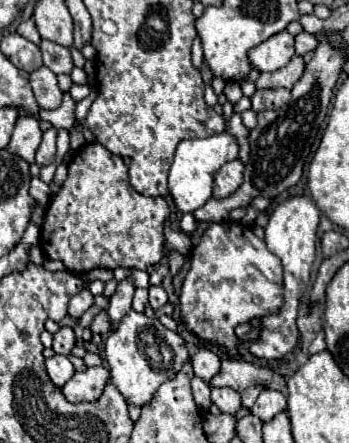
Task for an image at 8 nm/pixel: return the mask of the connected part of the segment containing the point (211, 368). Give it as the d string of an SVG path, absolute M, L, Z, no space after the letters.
M206 347L199 348L191 357L194 374L204 382L210 382L220 372L220 358Z

